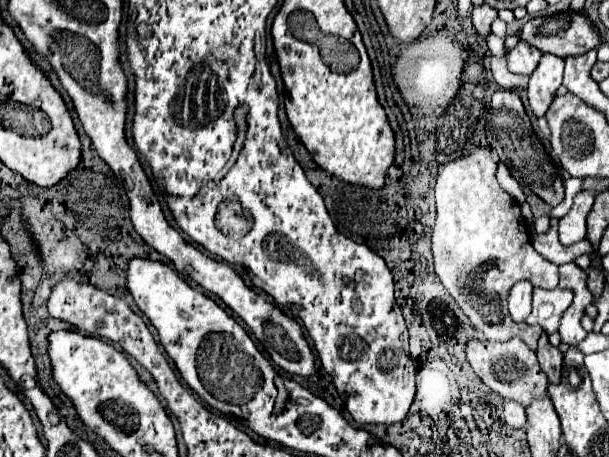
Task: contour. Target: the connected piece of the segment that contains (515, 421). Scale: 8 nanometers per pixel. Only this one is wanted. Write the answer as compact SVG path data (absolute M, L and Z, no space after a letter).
M512 400L504 402L504 420L510 428L522 428L522 430L528 428L528 422L526 422L526 416L524 416L524 406L516 404Z

